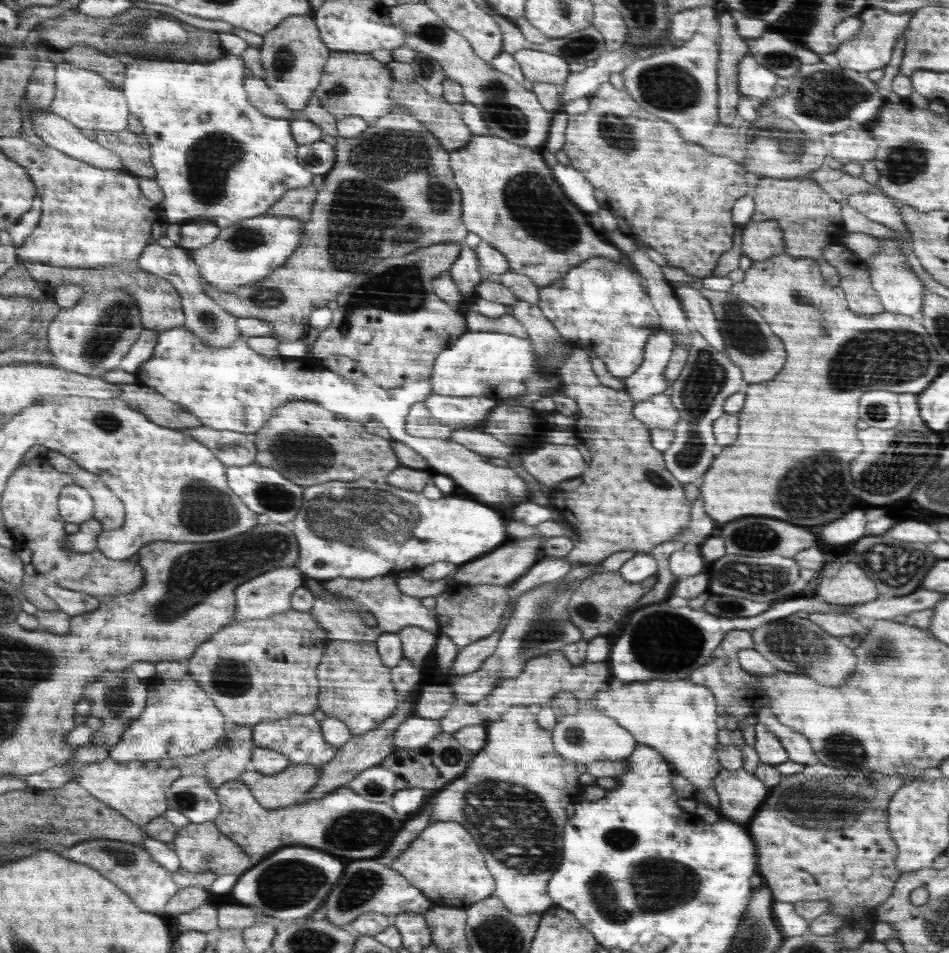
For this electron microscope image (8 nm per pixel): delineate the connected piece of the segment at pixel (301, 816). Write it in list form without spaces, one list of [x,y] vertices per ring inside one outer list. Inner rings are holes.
[[[240,780],[221,784],[216,792],[221,809],[213,823],[230,840],[241,845],[248,856],[255,855],[258,861],[272,855],[282,846],[302,844],[334,856],[346,865],[360,858],[376,858],[376,854],[389,848],[402,828],[402,822],[388,800],[369,801],[361,793],[345,786],[330,791],[321,799],[301,801],[283,809],[263,807],[250,788]]]

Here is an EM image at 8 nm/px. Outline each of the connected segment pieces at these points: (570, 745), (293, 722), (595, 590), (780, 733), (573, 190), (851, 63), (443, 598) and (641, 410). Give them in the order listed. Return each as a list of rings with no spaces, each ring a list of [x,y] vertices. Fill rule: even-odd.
[[[596,708],[579,710],[576,714],[561,717],[551,731],[557,752],[566,760],[584,764],[600,760],[618,762],[628,759],[638,743],[635,736],[628,729],[622,728],[614,717],[606,716]]]
[[[298,714],[280,720],[266,720],[252,726],[253,748],[268,748],[286,756],[291,764],[311,764],[321,767],[336,758],[340,748],[330,747],[321,731],[321,723],[310,714]]]
[[[619,571],[596,572],[584,579],[578,585],[577,590],[573,592],[573,596],[566,604],[568,619],[583,632],[582,639],[590,640],[598,635],[613,634],[613,628],[619,624],[618,620],[622,619],[622,615],[630,607],[633,607],[636,602],[639,602],[648,592],[652,591],[656,584],[657,575],[648,577],[646,580],[642,580],[642,582],[631,583],[624,580]]]
[[[768,707],[761,708],[756,715],[758,723],[764,723],[769,731],[782,740],[783,747],[792,762],[808,765],[816,761],[808,738],[799,732],[794,732],[788,726],[780,724],[776,715]]]
[[[560,163],[553,168],[554,176],[558,176],[558,184],[562,184],[562,188],[566,188],[568,199],[573,200],[578,208],[590,213],[600,210],[600,205],[594,198],[594,188],[584,180],[581,172],[570,165],[564,166]]]
[[[870,7],[860,12],[856,17],[862,21],[862,30],[851,39],[841,42],[838,52],[834,52],[836,58],[841,62],[842,68],[849,68],[856,72],[870,72],[883,68],[890,62],[890,54],[894,50],[896,38],[906,30],[906,24],[913,19],[914,12],[888,13],[885,9]]]
[[[479,584],[474,586],[452,586],[436,597],[433,609],[440,620],[442,634],[448,635],[454,644],[461,648],[497,632],[502,623],[502,615],[510,598],[509,587]]]
[[[666,392],[635,403],[634,416],[644,421],[650,428],[672,429],[681,420],[681,413]]]

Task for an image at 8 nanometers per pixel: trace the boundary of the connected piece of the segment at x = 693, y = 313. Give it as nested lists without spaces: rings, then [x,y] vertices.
[[[674,283],[673,287],[673,293],[681,303],[691,329],[699,332],[710,346],[722,351],[724,341],[709,301],[690,284]]]

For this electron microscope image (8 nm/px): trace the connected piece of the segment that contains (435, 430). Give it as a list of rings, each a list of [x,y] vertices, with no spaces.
[[[424,401],[414,403],[409,408],[406,430],[410,436],[435,439],[446,439],[453,433],[453,428],[439,423],[430,414]]]

